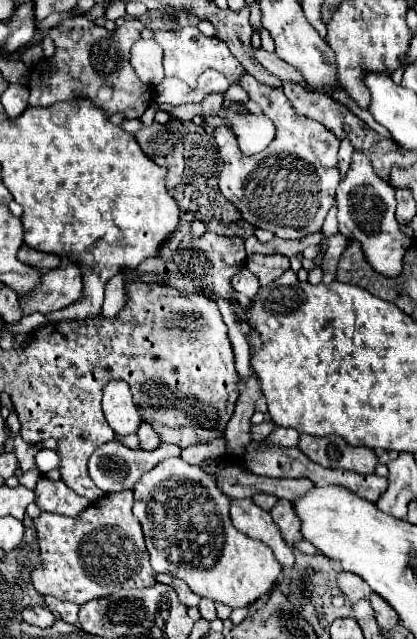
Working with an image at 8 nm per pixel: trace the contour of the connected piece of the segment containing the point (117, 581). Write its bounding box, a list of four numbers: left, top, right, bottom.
[32,489,156,605]

